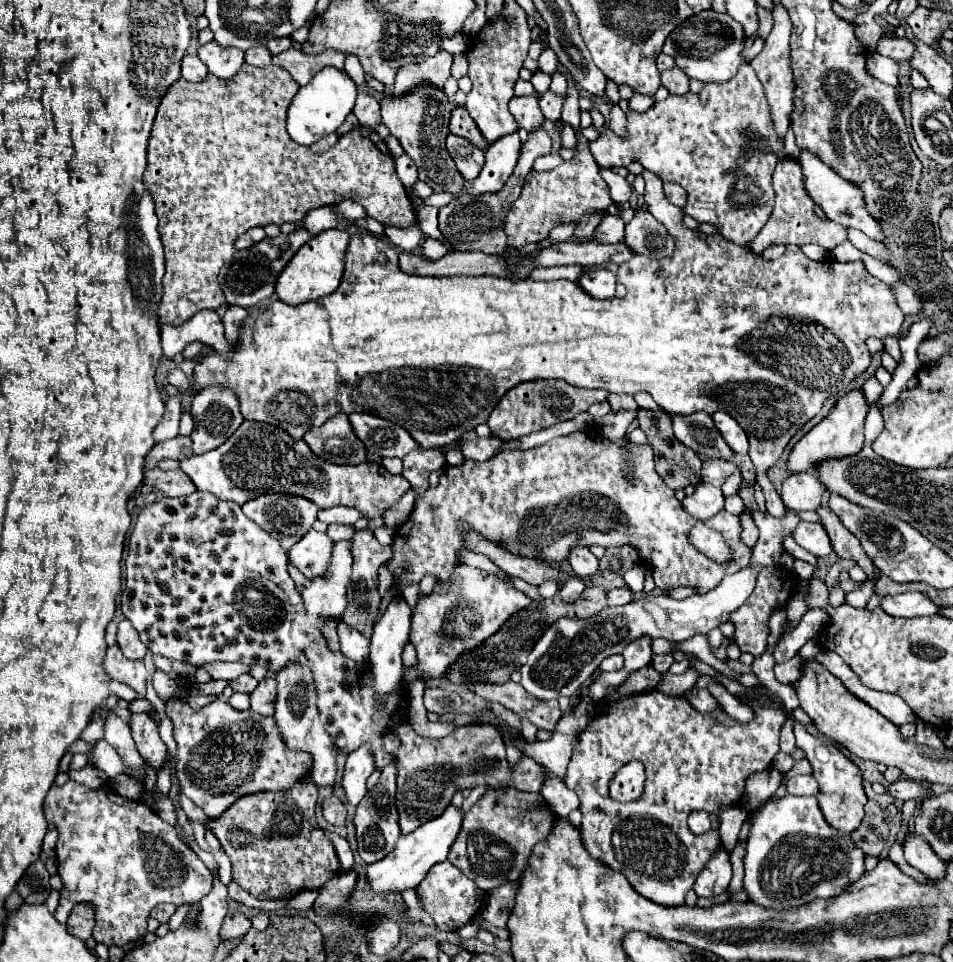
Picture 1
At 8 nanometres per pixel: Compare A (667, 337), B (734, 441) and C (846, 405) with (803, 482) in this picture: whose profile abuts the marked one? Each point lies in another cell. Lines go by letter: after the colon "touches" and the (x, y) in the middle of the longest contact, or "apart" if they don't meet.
A: touches (782, 500)
B: apart
C: touches (802, 472)

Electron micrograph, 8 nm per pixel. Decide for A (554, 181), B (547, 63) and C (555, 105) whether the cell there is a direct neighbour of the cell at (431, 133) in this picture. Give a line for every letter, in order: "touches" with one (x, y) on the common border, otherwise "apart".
A: apart
B: apart
C: apart

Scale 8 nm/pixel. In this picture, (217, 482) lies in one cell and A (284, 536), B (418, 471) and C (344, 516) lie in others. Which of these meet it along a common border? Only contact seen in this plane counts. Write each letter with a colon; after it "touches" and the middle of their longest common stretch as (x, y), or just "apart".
A: touches (283, 493)
B: touches (406, 480)
C: touches (345, 506)

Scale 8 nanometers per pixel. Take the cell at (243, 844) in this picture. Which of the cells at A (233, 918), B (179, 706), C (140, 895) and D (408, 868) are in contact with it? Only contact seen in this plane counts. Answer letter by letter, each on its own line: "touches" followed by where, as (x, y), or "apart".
A: apart
B: touches (252, 792)
C: apart
D: apart

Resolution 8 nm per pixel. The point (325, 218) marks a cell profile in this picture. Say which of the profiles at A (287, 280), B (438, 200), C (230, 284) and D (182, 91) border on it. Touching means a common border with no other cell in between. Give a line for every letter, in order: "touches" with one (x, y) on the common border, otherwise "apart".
A: touches (324, 230)
B: apart
C: touches (307, 229)
D: touches (312, 208)

